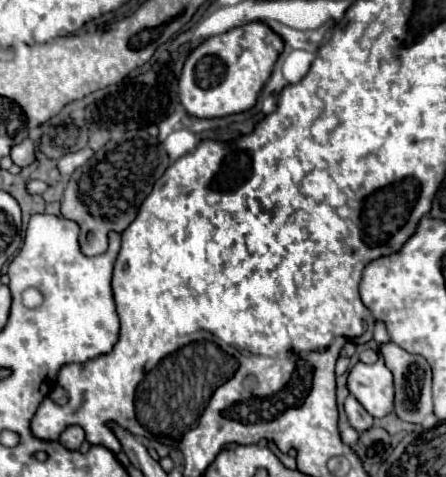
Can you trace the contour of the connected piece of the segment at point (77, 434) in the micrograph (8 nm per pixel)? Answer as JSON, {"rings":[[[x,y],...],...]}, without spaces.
{"rings":[[[68,426],[68,428],[60,434],[58,442],[60,442],[64,448],[68,448],[68,450],[78,450],[80,444],[84,442],[84,430],[82,430],[80,426]]]}

